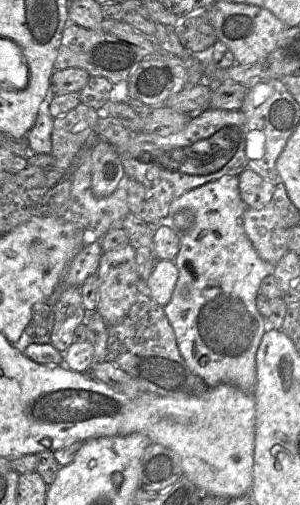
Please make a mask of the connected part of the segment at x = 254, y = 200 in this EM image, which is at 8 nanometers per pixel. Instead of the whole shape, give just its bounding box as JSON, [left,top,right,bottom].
[238,168,275,209]

